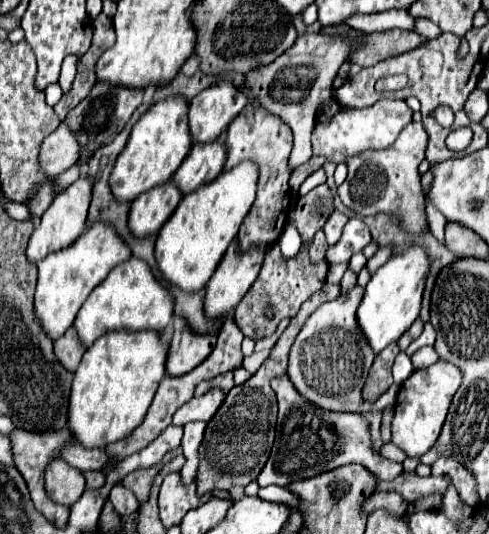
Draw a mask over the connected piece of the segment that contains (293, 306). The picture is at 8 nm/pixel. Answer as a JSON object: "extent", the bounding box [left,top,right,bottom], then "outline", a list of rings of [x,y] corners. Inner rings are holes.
{"extent":[235,245,329,339],"outline":[[[277,245],[269,247],[265,253],[263,267],[259,271],[259,277],[255,279],[247,295],[241,299],[241,303],[235,307],[235,323],[239,325],[243,335],[251,339],[261,339],[271,335],[277,329],[281,319],[295,317],[303,301],[307,301],[315,291],[323,287],[327,279],[327,271],[329,271],[327,261],[321,261],[315,265],[309,261],[305,245],[299,251],[299,255],[293,259],[283,259]]]}

